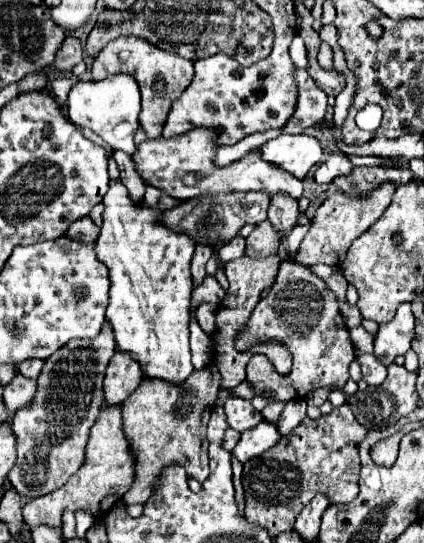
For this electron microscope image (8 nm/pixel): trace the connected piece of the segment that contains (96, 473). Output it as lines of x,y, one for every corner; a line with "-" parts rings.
102,408
96,424
90,430
90,440
86,446
86,462
82,468
58,490
50,492
50,496
40,496
30,500
22,508
22,516
30,526
48,524
62,526
62,510
76,512
78,508
90,510
96,520
100,520
134,484
134,456
130,456
130,444
122,430
122,410
118,408

